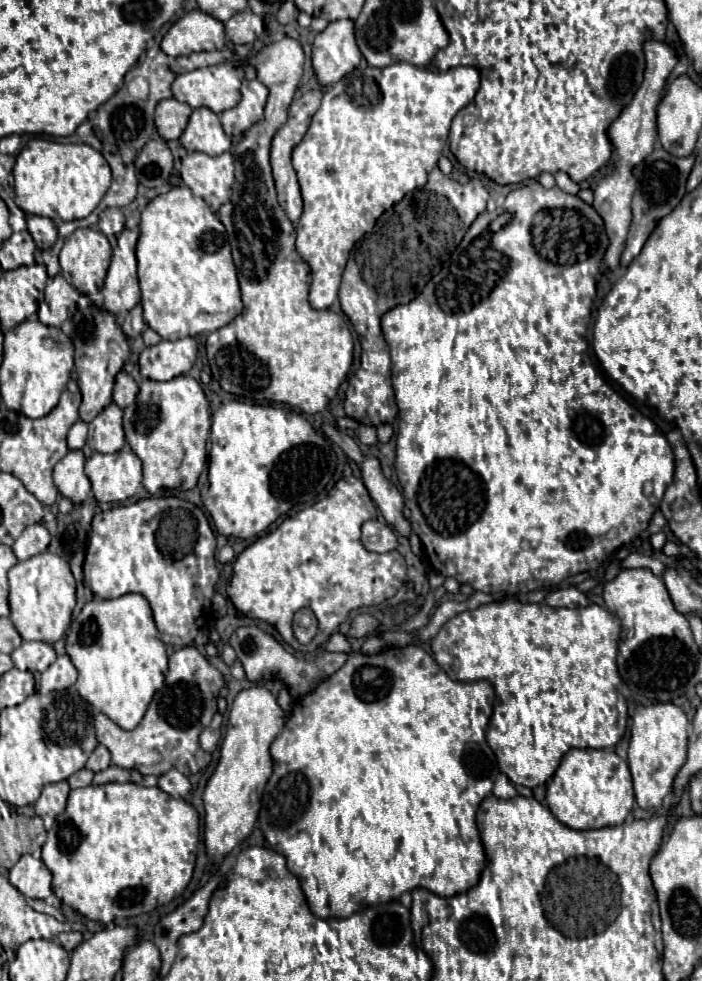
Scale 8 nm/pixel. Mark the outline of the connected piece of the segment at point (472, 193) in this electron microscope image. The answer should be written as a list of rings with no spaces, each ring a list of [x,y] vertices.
[[[433,168],[429,174],[429,182],[425,184],[427,192],[437,192],[445,196],[451,206],[457,210],[457,216],[463,224],[463,228],[469,228],[471,222],[485,212],[485,204],[489,198],[489,192],[481,184],[481,180],[469,180],[467,184],[459,184],[445,176],[439,168]]]

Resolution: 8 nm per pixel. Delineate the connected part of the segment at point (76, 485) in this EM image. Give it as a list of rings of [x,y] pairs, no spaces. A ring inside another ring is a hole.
[[[69,450],[67,456],[55,464],[53,470],[57,490],[63,496],[67,496],[73,504],[81,504],[91,492],[91,482],[85,476],[83,466],[85,466],[85,454],[81,450]]]

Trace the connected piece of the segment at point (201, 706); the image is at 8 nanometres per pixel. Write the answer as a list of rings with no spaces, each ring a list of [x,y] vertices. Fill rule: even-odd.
[[[195,646],[179,648],[169,656],[169,670],[165,684],[155,692],[143,720],[135,730],[123,730],[105,714],[95,714],[95,734],[99,744],[111,752],[115,766],[139,770],[141,774],[161,774],[167,768],[177,768],[189,776],[209,764],[205,750],[201,750],[197,738],[213,714],[217,712],[217,694],[223,686],[223,676],[215,670]]]

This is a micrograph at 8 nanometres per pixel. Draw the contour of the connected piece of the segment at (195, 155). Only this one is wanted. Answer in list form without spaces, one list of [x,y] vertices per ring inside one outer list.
[[[189,152],[181,160],[181,178],[195,196],[201,196],[217,212],[231,196],[231,184],[235,180],[233,156],[225,152],[211,158],[203,152]]]

